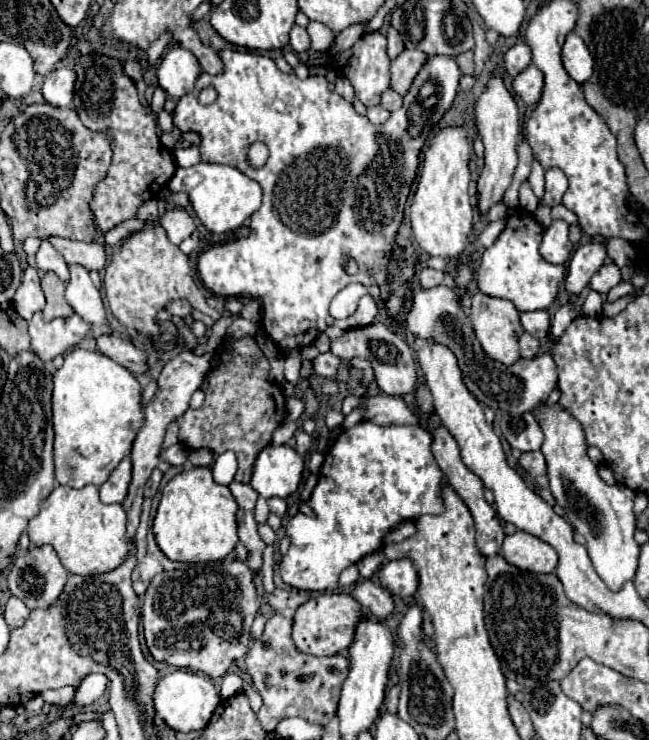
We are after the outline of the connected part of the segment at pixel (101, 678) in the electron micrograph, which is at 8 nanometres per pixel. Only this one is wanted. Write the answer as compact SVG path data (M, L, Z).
M90 674L82 686L76 690L76 696L74 696L74 706L78 708L84 708L84 706L92 706L106 690L106 676L104 674Z

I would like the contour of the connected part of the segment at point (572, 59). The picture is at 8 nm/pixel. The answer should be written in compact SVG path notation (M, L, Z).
M570 32L566 36L566 42L562 46L562 64L568 72L568 76L572 80L576 80L578 84L582 84L584 80L588 80L592 76L592 56L586 48L586 44L582 42L582 38L574 32Z

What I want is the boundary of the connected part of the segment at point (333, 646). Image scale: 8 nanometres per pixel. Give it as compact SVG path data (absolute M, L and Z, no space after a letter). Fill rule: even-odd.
M346 592L322 594L316 598L310 598L294 612L292 638L294 638L296 650L302 650L304 654L314 654L314 656L334 656L342 650L348 650L354 640L354 630L362 614L364 614L362 606Z

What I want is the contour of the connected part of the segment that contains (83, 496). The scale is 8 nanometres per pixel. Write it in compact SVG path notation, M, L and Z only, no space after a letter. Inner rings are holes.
M56 486L44 500L36 518L28 524L28 536L34 546L52 546L70 574L92 576L104 574L120 566L130 554L126 538L126 512L120 504L102 504L96 486L74 490L70 486Z

